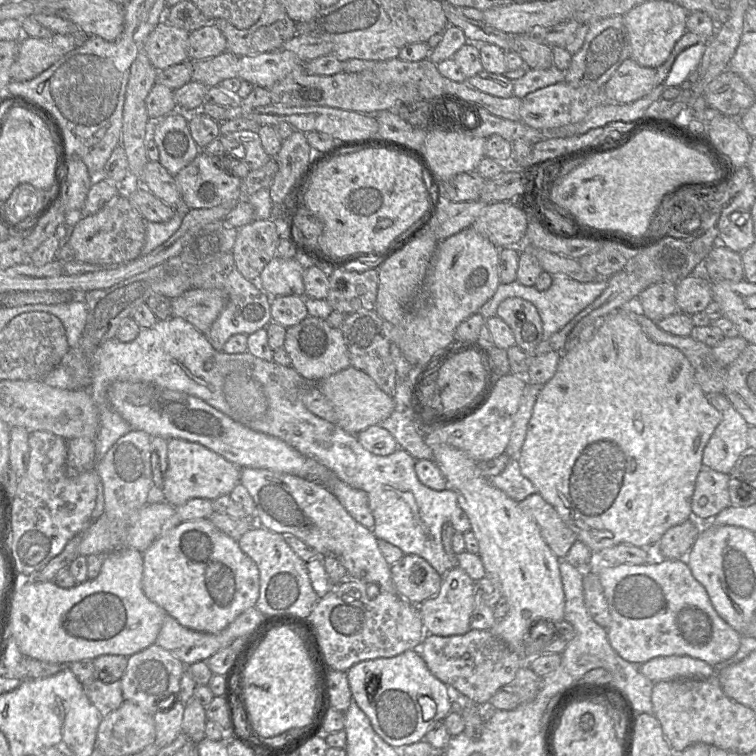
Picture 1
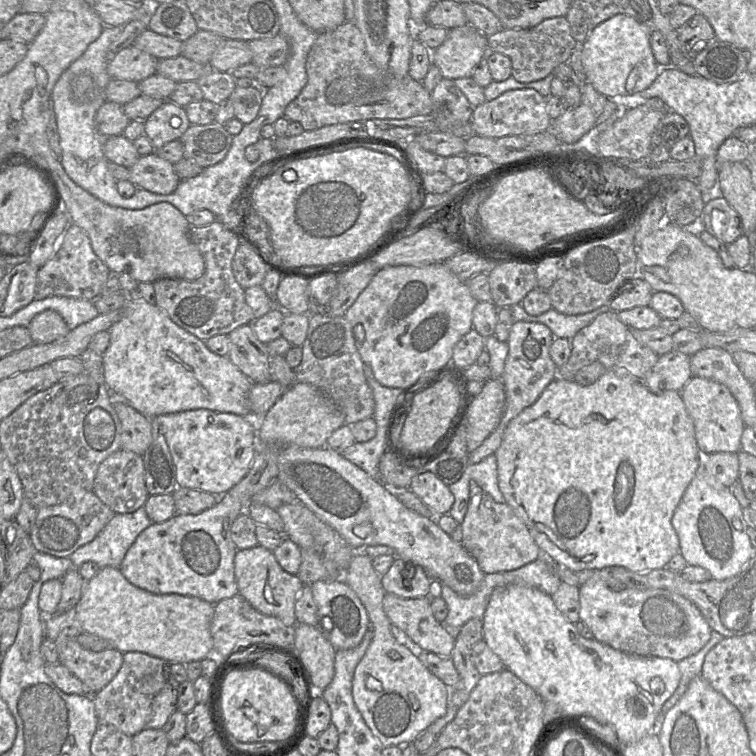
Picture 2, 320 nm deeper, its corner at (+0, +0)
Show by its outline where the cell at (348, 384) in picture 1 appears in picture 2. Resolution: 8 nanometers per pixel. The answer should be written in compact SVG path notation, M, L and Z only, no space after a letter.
M297 382L286 389L264 416L253 420L257 425L256 451L246 476L227 493L219 497L217 503L211 508L196 515L175 514L165 522L151 523L142 531L128 549L119 566L122 575L131 584L153 594L194 596L211 604L237 595L234 557L238 549L231 539L232 523L247 510L250 499L277 478L277 456L284 447L289 445L303 448L324 447L331 434L345 424L343 413L329 397L314 386L302 382Z

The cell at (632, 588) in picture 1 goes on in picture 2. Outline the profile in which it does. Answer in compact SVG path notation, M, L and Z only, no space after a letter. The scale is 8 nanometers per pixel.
M589 579L579 587L579 618L593 633L595 640L616 650L639 656L657 656L679 662L696 654L711 638L712 629L688 599L665 589L626 589L613 591L604 582Z

